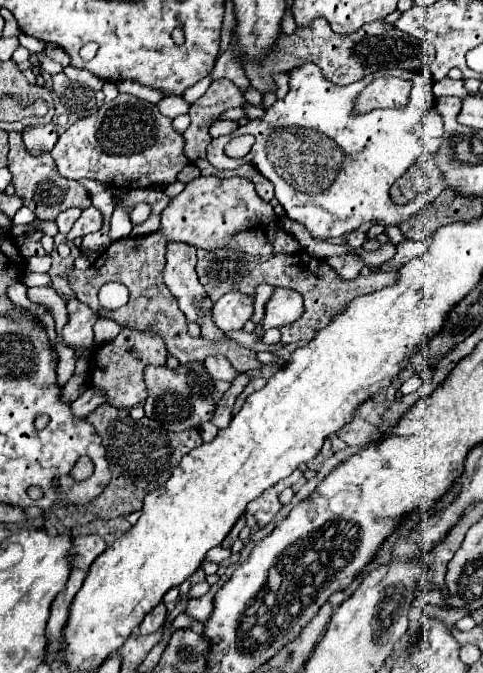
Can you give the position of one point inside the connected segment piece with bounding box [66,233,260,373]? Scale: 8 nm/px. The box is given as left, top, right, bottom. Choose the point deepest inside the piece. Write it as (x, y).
(137, 262)

